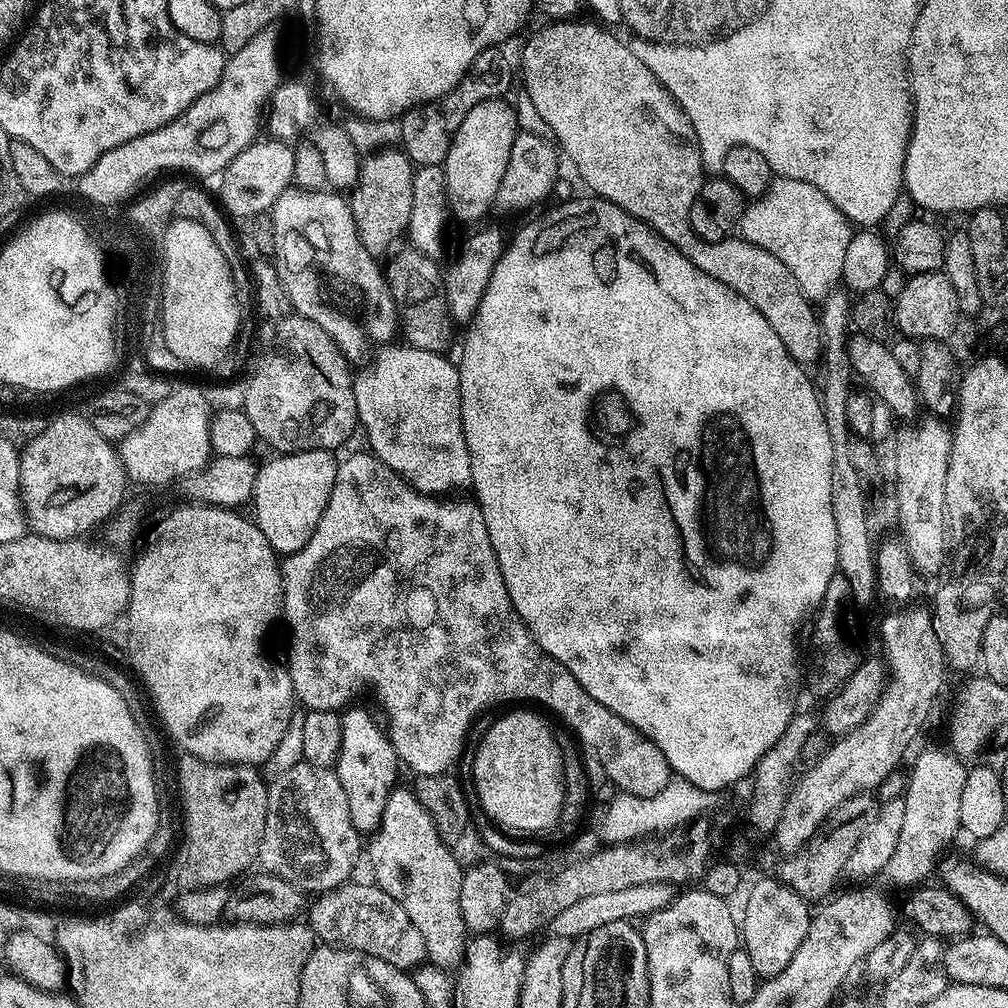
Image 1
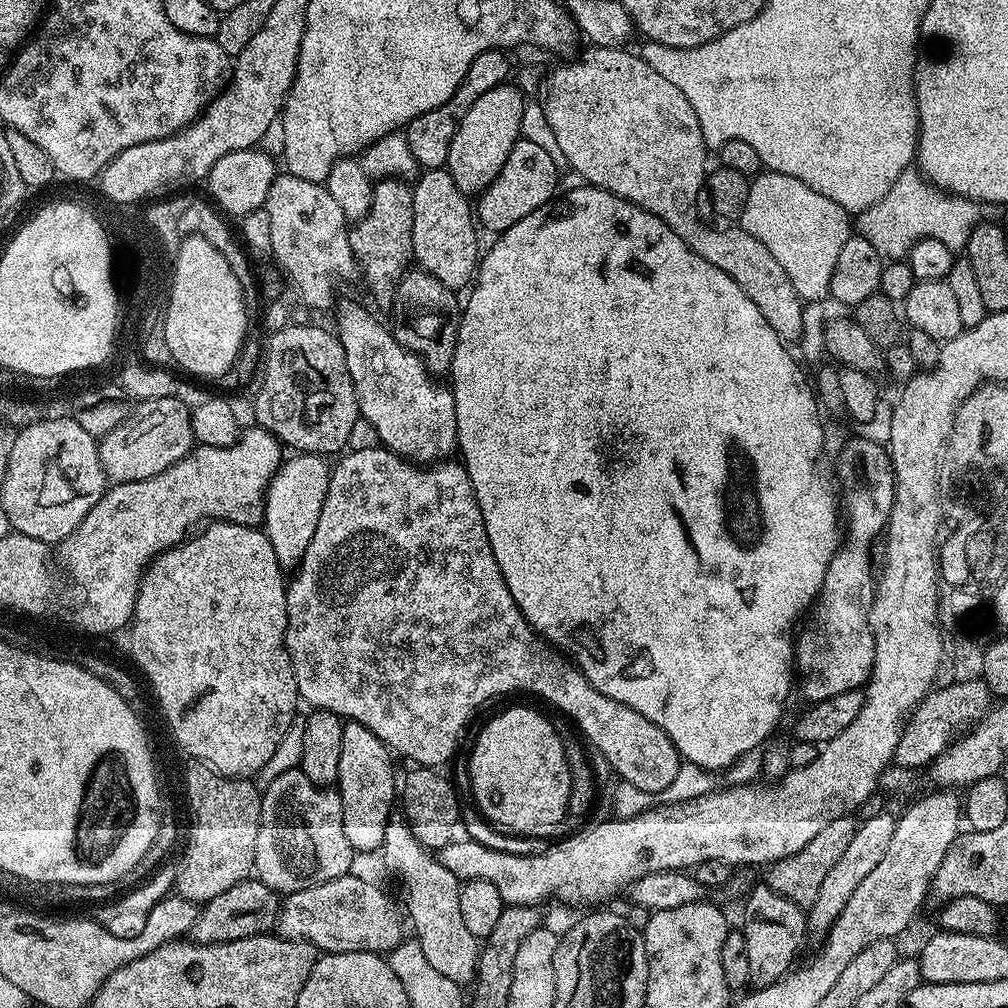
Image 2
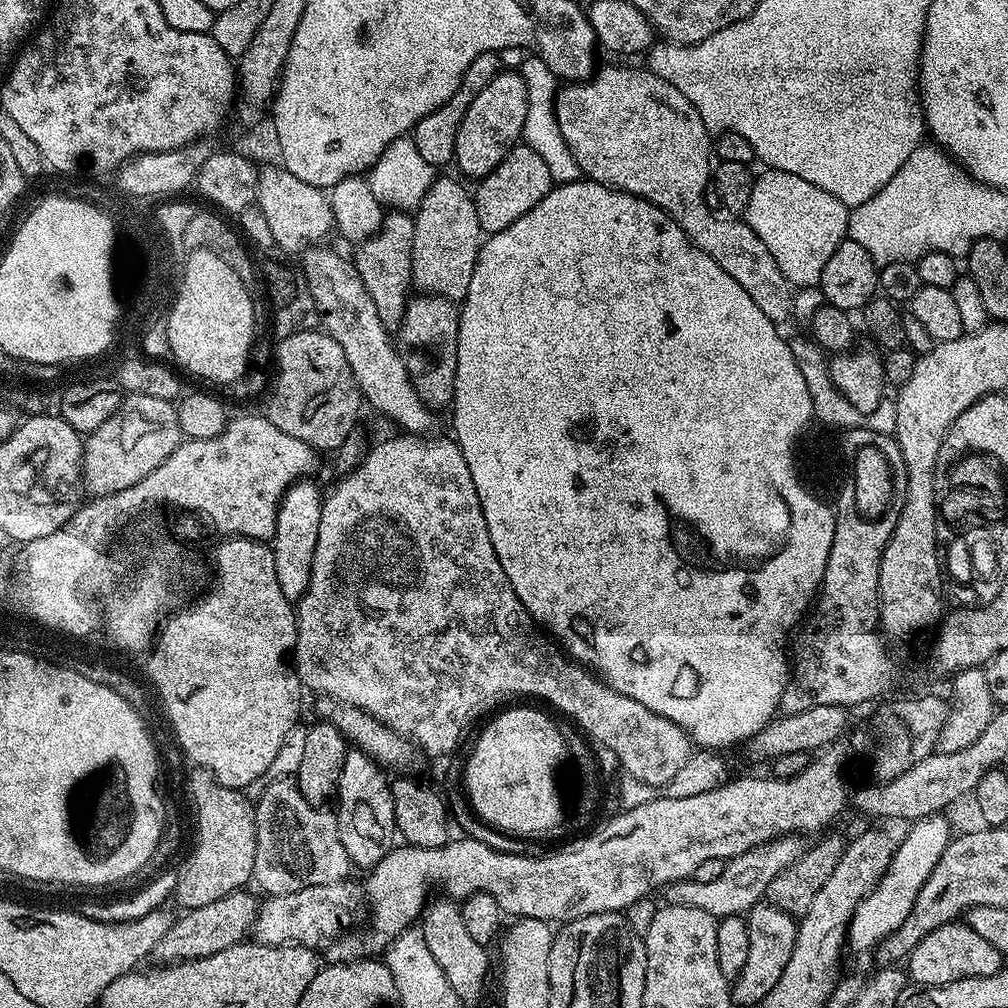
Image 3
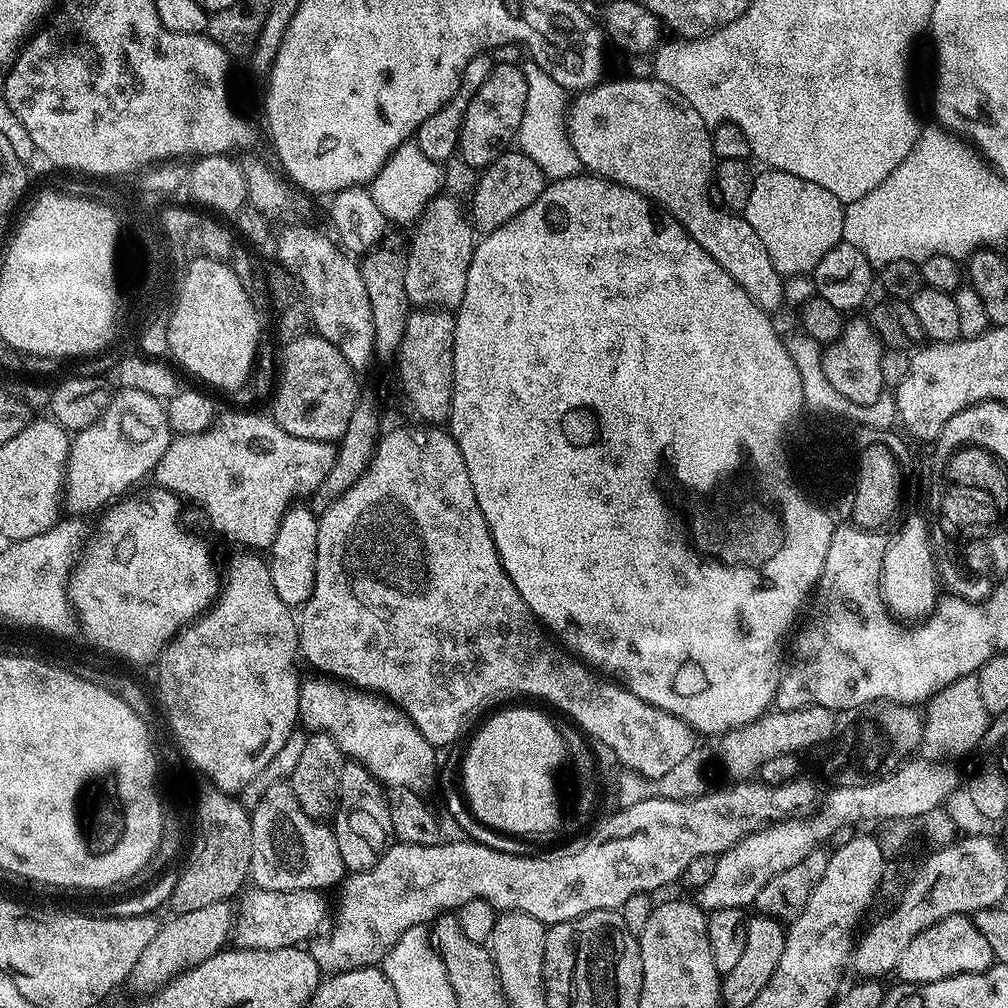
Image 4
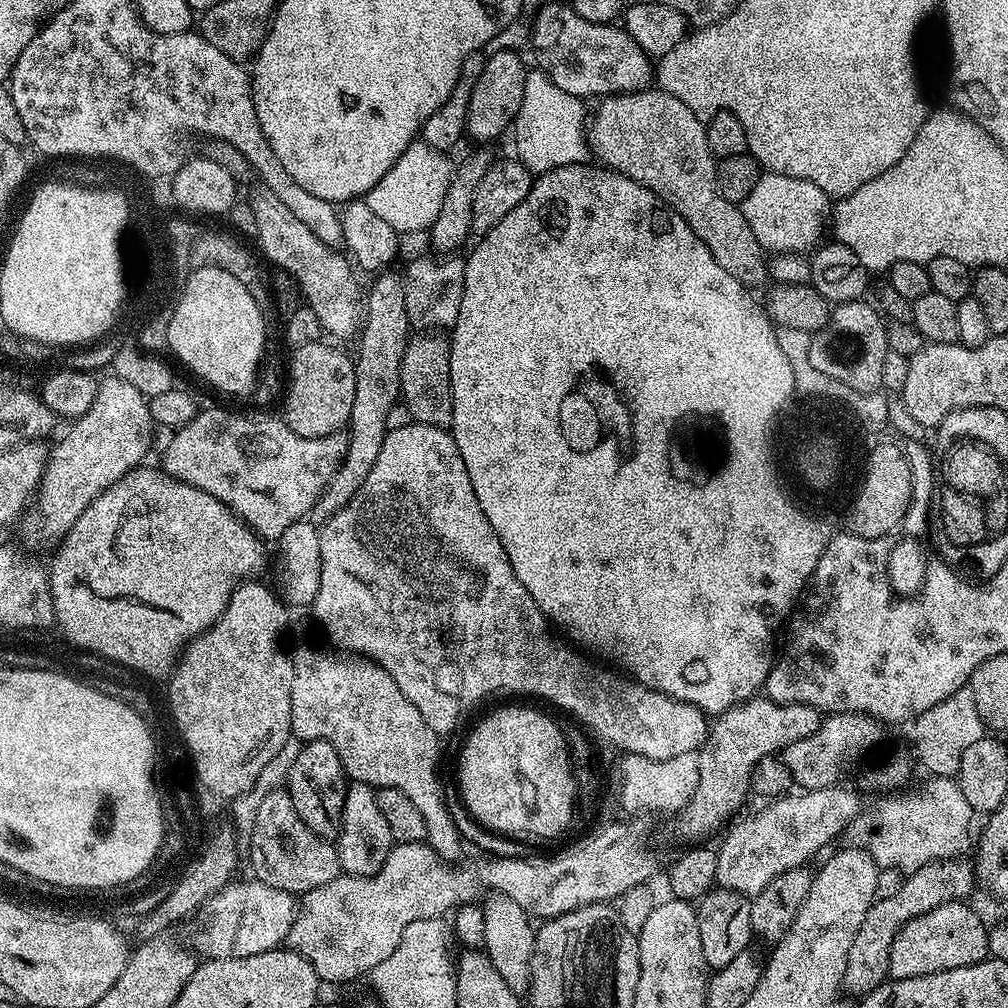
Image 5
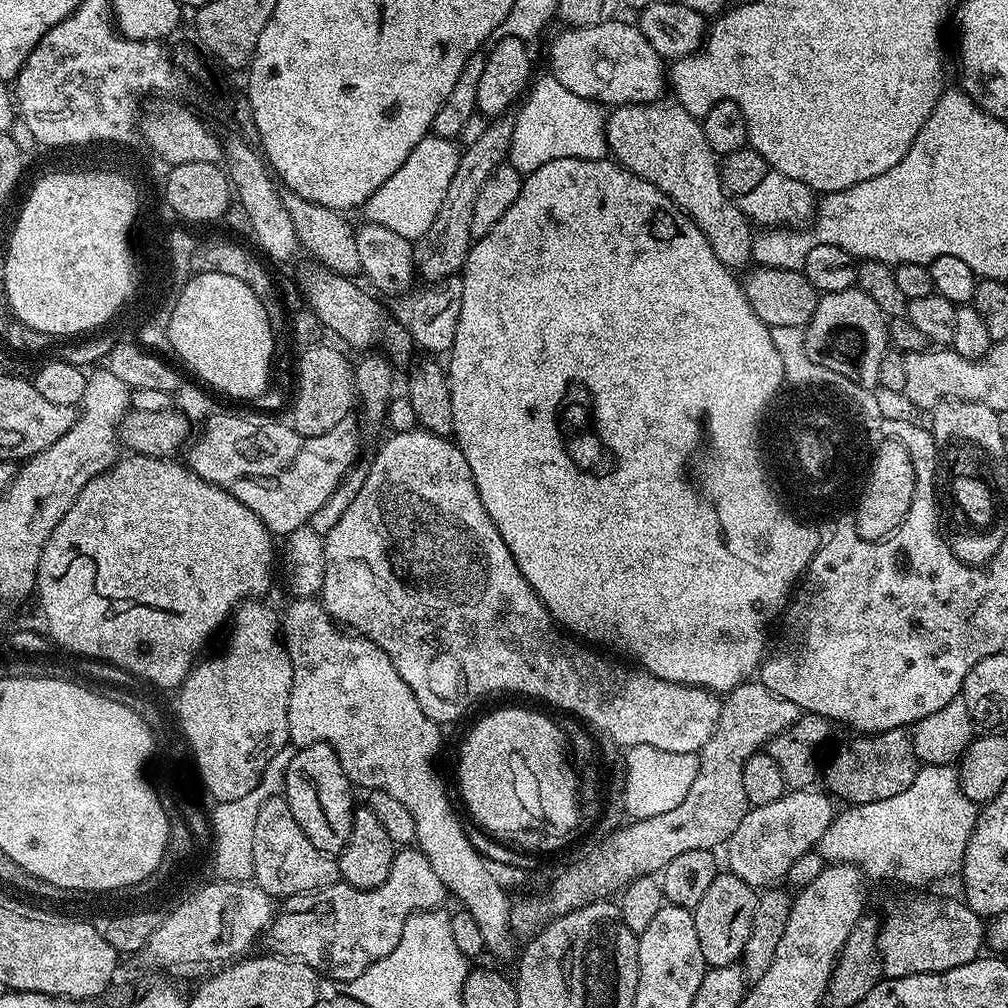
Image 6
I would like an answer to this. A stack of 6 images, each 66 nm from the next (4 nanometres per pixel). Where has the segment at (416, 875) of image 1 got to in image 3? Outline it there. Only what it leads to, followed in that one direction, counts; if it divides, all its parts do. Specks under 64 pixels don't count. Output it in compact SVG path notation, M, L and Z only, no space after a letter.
M451 898L443 899L433 899L422 913L426 946L430 946L430 954L434 954L438 966L442 966L442 974L446 974L446 982L450 982L457 1001L476 1000L484 992L484 979L488 976L489 949L474 942L474 938L470 938L470 933L466 931L466 926L462 926L460 904Z

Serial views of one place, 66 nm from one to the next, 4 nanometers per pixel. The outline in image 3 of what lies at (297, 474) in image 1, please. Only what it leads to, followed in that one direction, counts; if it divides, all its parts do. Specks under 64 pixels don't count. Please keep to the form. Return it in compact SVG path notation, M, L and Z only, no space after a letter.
M305 478L295 482L288 488L286 494L280 500L278 514L276 515L275 534L270 541L278 584L288 600L293 602L300 599L309 586L314 547L317 545L318 540L322 494L318 492L312 482Z

